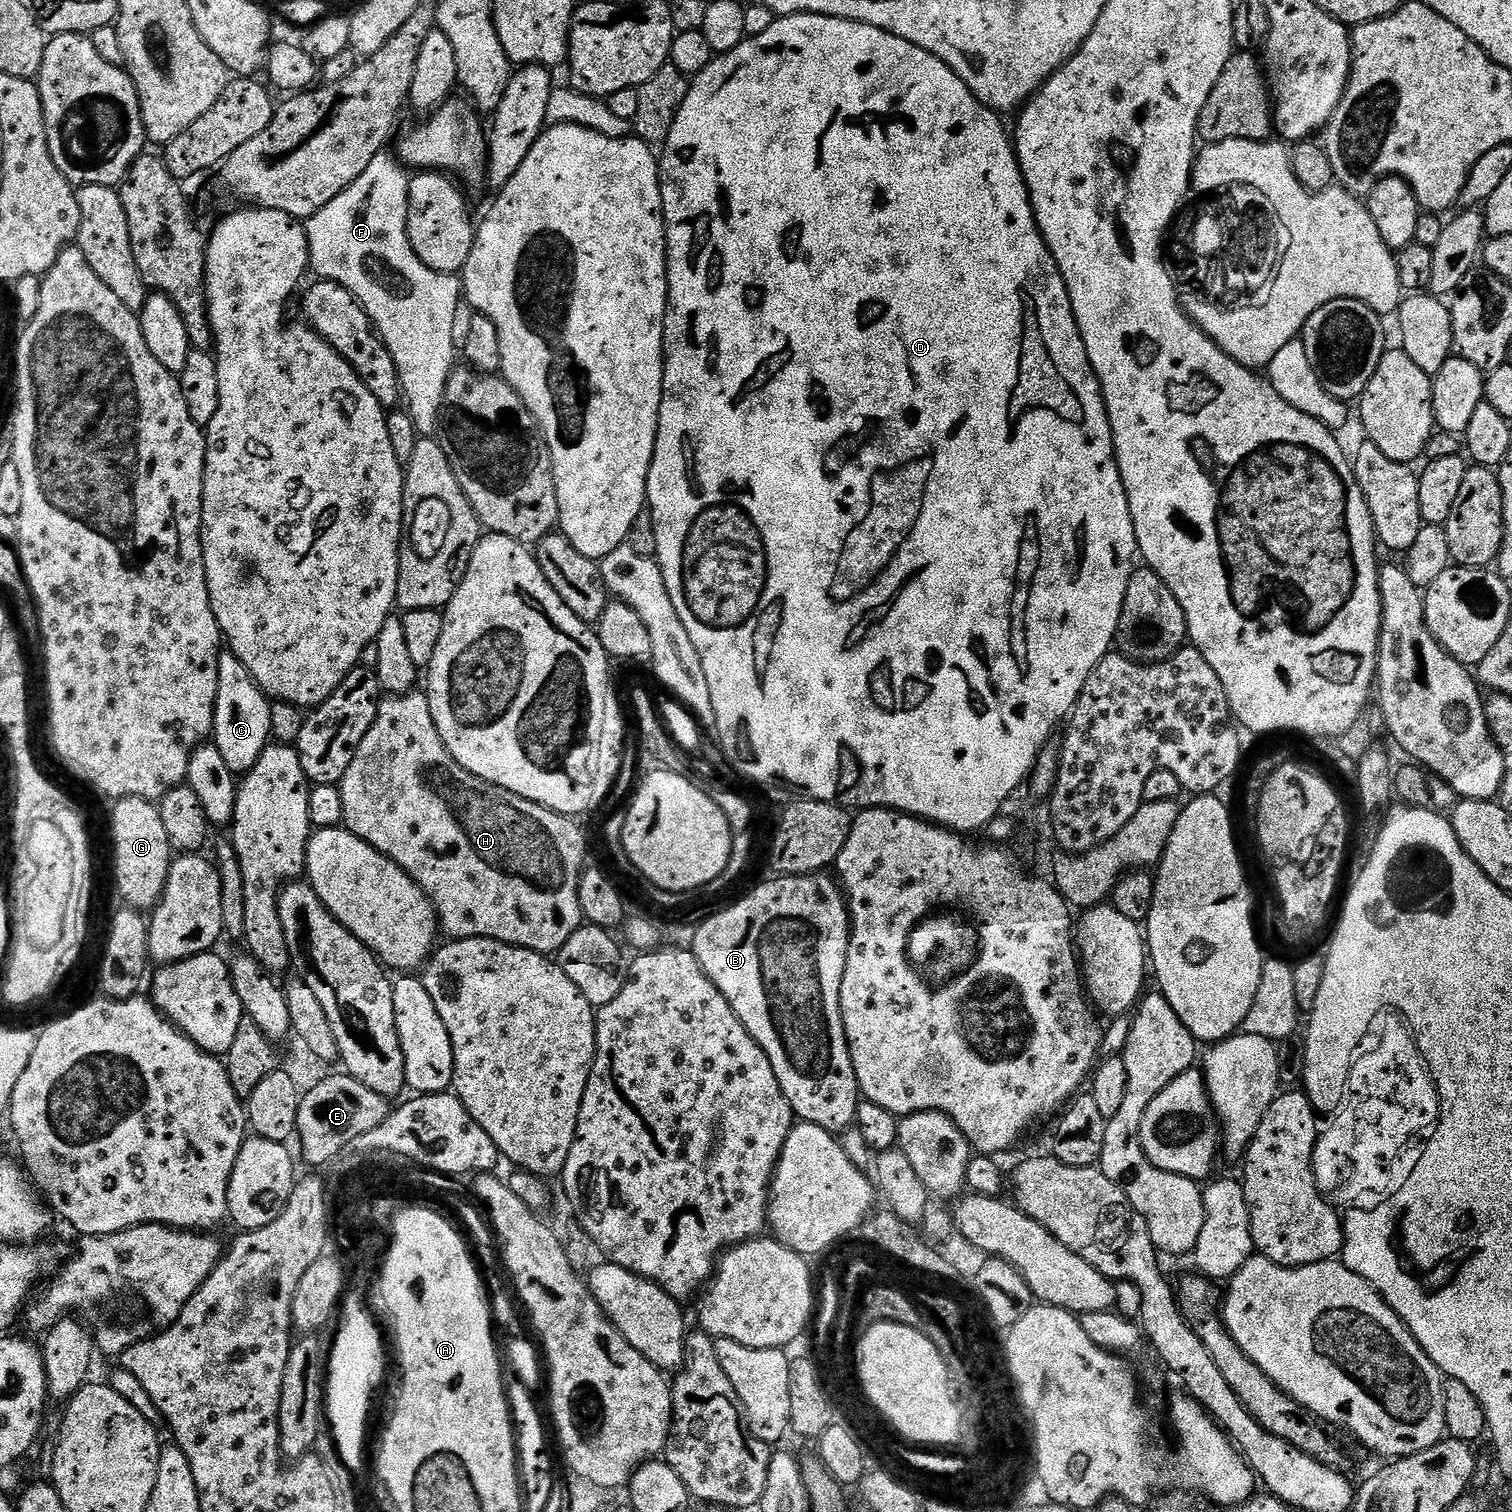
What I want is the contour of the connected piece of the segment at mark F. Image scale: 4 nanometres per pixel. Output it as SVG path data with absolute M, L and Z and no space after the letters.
M378 153L355 182L304 224L308 262L320 280L341 284L364 307L394 358L403 403L412 410L440 410L444 408L446 382L458 360L456 307L462 304L462 280L451 272L430 270L414 254L408 237L410 176L390 153Z

